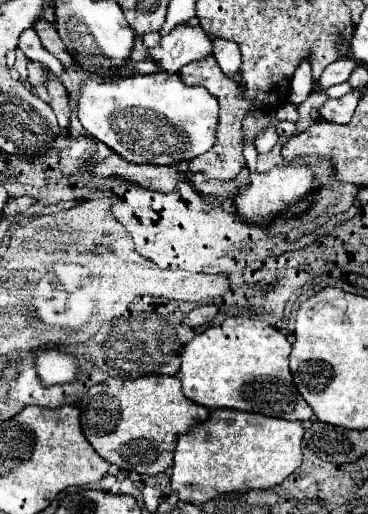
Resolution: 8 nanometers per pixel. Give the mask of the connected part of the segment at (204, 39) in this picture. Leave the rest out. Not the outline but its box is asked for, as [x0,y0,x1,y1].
[148,25,212,73]

